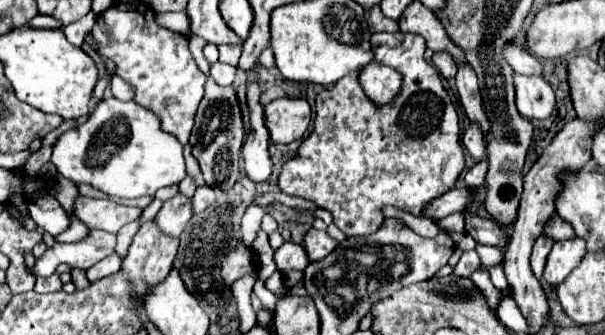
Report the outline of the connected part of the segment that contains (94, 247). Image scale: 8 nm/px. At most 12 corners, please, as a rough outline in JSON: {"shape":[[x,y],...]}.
{"shape":[[104,230],[74,244],[46,250],[34,276],[50,276],[58,264],[88,270],[116,248]]}

